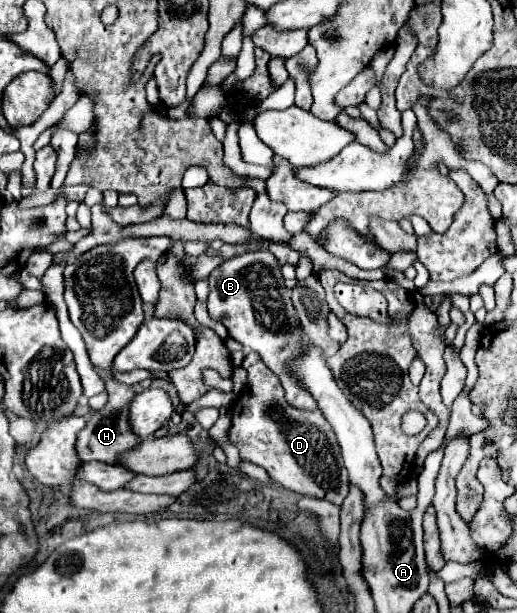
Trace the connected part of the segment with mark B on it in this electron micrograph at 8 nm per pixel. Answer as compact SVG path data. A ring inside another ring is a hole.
M269 250L233 256L215 268L209 274L207 308L211 318L219 320L229 330L231 338L235 338L245 350L249 348L257 352L267 368L277 374L289 404L309 410L317 406L315 398L311 398L311 394L295 382L295 374L291 374L291 362L295 360L293 354L303 350L303 326L299 326L289 290L285 288L281 264Z

